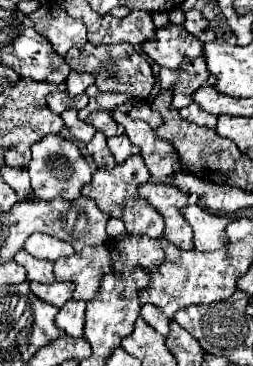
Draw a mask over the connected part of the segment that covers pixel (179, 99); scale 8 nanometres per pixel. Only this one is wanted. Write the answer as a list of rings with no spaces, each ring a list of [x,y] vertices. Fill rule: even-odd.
[[[194,57],[184,59],[184,63],[178,69],[160,69],[160,85],[162,89],[172,89],[172,109],[182,109],[190,105],[194,99],[194,91],[202,85],[214,85],[216,79],[210,77],[210,71],[206,67],[206,57]]]

